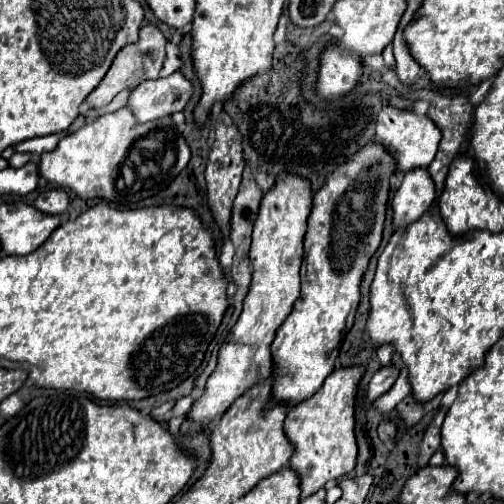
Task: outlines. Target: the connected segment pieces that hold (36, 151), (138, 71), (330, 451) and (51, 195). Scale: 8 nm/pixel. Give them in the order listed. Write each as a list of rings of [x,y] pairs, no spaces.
[[[46,135],[46,137],[34,137],[34,139],[26,139],[22,143],[18,143],[14,147],[14,151],[18,153],[30,153],[30,155],[36,155],[40,157],[42,153],[50,153],[56,149],[58,145],[58,135]]]
[[[144,25],[144,27],[140,29],[140,39],[138,39],[138,43],[132,43],[132,45],[124,47],[124,49],[116,55],[116,59],[114,59],[110,71],[106,73],[106,79],[88,95],[88,99],[86,99],[88,108],[100,109],[100,107],[106,107],[120,91],[132,89],[132,87],[136,87],[136,85],[138,85],[140,81],[144,81],[144,79],[158,79],[158,73],[160,73],[160,69],[162,69],[162,61],[164,61],[164,57],[166,57],[164,47],[166,47],[166,39],[164,39],[162,31],[160,31],[156,25]]]
[[[362,365],[338,367],[330,373],[330,377],[326,377],[322,387],[310,399],[296,403],[288,411],[284,431],[296,447],[290,467],[302,475],[302,499],[316,493],[326,481],[350,473],[356,465],[358,445],[354,435],[354,399],[362,375]]]
[[[50,189],[36,197],[34,207],[48,215],[62,215],[68,209],[68,193],[64,189]]]

